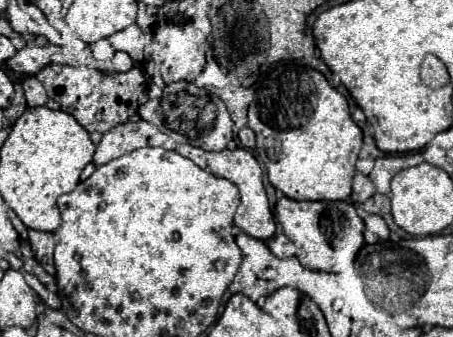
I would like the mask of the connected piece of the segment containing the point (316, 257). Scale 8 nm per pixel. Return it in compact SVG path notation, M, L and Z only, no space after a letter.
M283 197L277 205L277 223L297 245L297 259L303 267L325 273L341 273L355 265L365 247L365 219L357 213L353 201L293 201Z

